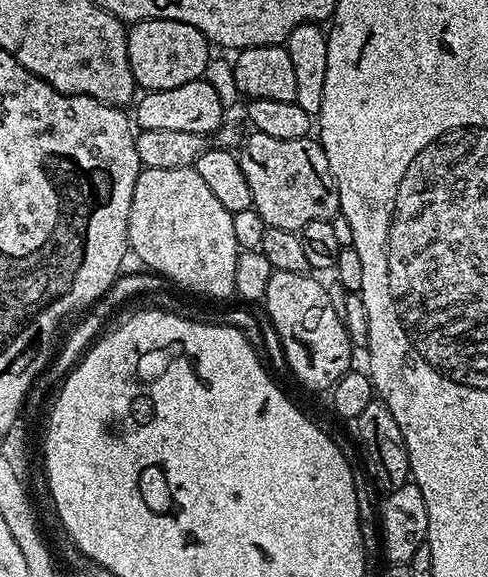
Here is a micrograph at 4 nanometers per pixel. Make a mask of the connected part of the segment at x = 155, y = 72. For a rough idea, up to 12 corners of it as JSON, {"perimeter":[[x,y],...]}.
{"perimeter":[[178,21],[128,26],[142,90],[198,80],[210,42]]}

